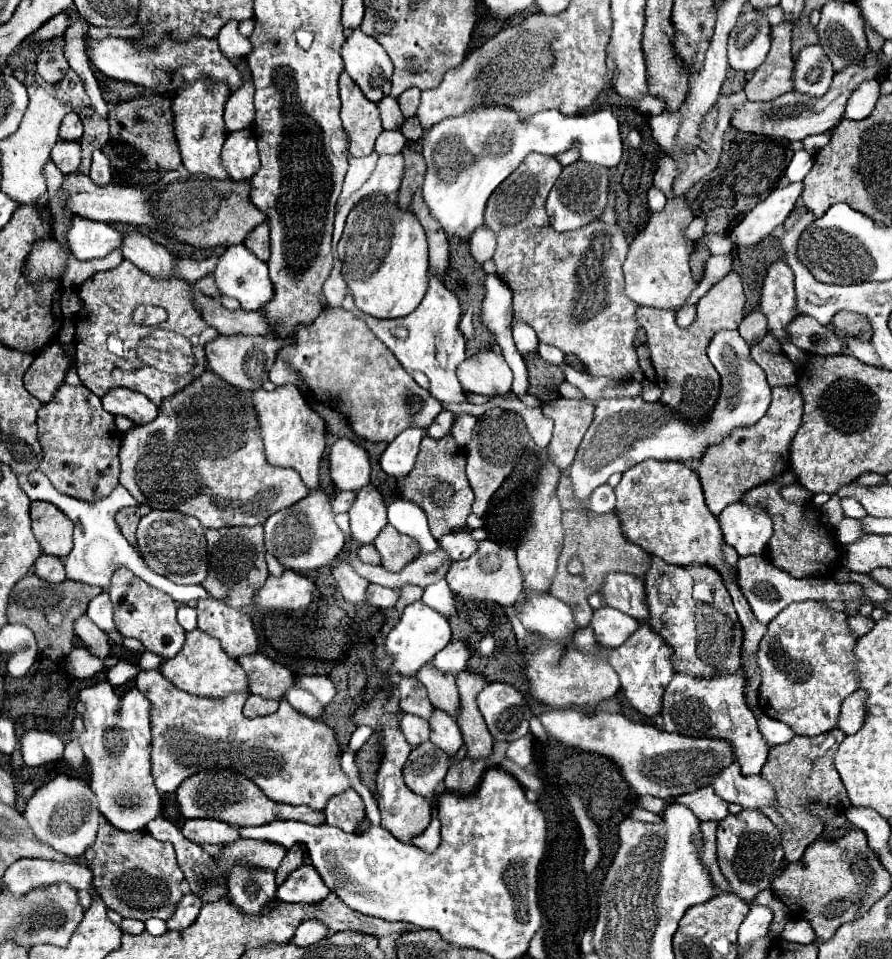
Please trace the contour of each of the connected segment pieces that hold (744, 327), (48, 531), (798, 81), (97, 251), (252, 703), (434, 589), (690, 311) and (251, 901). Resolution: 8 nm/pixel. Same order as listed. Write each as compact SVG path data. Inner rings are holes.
M754 309L754 311L750 311L750 313L742 319L738 331L740 331L740 335L748 341L748 345L754 345L754 343L762 341L764 335L768 333L768 329L766 329L766 317L762 315L760 309Z
M34 501L30 505L30 519L34 535L44 553L56 557L70 553L74 523L62 511L46 501Z
M820 45L804 47L798 53L796 69L794 69L794 91L810 95L810 97L822 97L834 77L834 67L830 59L826 59L826 53Z
M72 215L68 219L66 241L78 261L92 261L106 257L110 251L116 251L122 243L122 233L116 235L114 227L110 227L108 223L90 219L84 223L84 229L76 229L76 215Z
M250 695L246 705L244 705L244 715L246 717L258 717L258 715L270 715L278 709L278 701L268 701L258 695Z
M440 579L438 583L426 587L424 595L422 595L422 601L444 617L452 617L456 613L456 599L454 599L446 579Z
M684 305L680 311L676 311L676 323L682 327L688 327L696 317L696 305Z
M232 867L228 879L228 897L244 913L256 915L274 899L274 871L254 871L254 867Z

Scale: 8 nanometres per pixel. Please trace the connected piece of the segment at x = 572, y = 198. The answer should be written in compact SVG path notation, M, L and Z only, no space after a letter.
M582 161L564 167L546 201L550 225L556 231L572 231L572 229L580 229L582 225L588 225L590 221L594 221L598 211L604 209L606 191L608 191L608 169Z

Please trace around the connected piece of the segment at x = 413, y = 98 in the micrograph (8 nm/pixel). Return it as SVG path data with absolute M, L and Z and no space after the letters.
M416 87L406 89L398 97L398 103L400 103L400 109L402 109L404 117L414 117L416 109L418 109L418 103L420 103L420 89L416 89Z

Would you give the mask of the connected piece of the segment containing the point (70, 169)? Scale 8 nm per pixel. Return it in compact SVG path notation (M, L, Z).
M58 141L52 149L50 159L56 163L56 167L68 175L68 173L76 173L78 165L80 165L80 143L78 141Z

